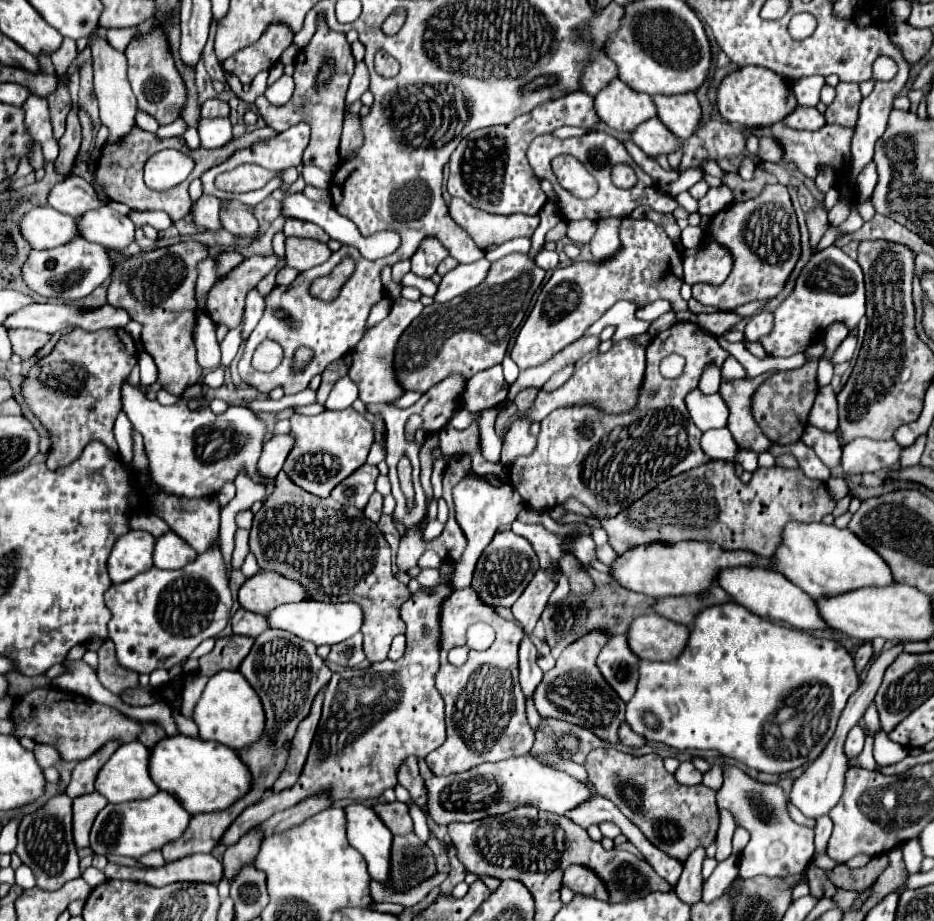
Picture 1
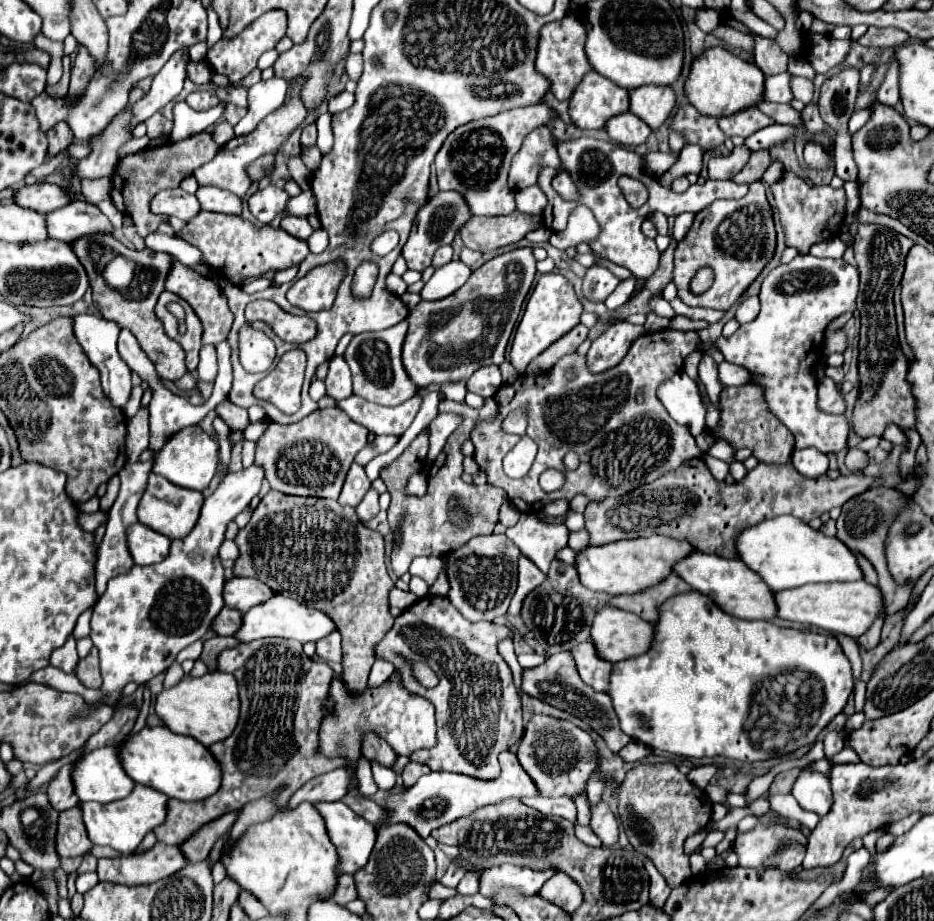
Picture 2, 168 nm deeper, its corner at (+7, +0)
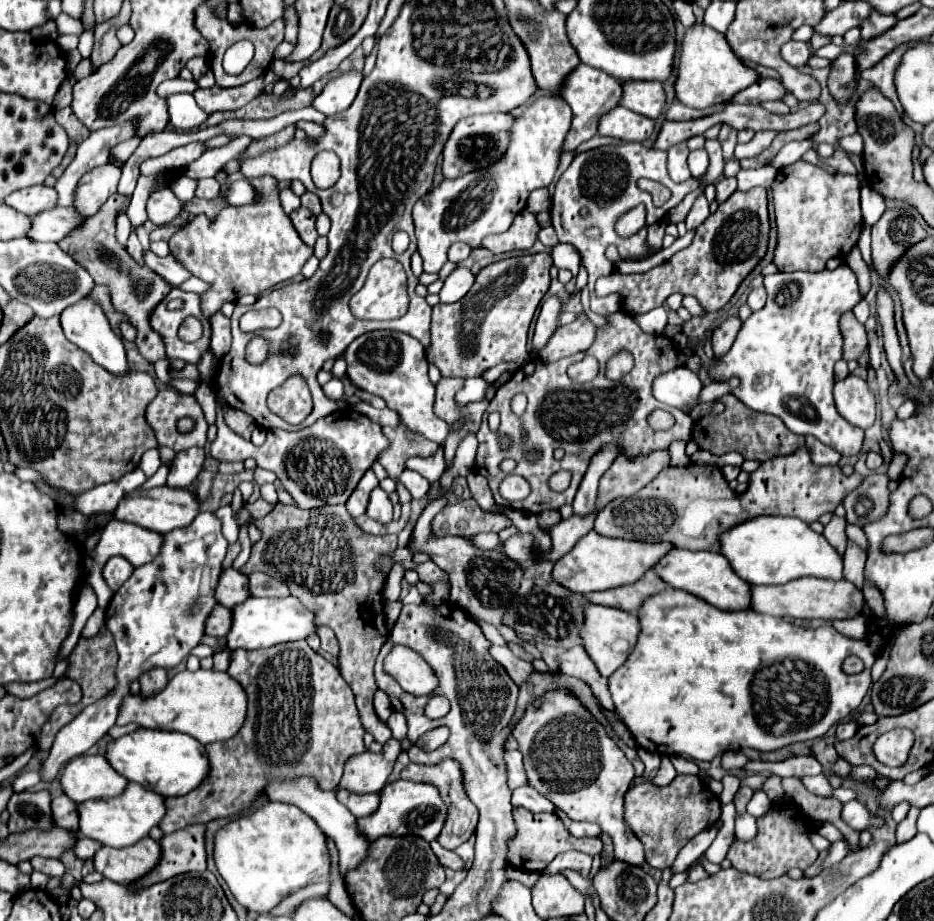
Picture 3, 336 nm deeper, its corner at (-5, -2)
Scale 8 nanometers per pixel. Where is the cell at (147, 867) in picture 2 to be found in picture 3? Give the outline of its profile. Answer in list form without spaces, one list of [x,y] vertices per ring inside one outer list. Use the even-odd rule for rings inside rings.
[[[151,837],[143,839],[143,843],[135,843],[135,847],[125,849],[113,849],[105,845],[93,859],[95,869],[101,871],[103,877],[121,885],[129,885],[143,879],[159,865],[159,861],[161,847]]]

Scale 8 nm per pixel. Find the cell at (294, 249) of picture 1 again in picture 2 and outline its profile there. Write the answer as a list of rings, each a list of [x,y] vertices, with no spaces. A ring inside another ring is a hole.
[[[201,211],[199,217],[185,223],[185,227],[175,233],[179,239],[185,239],[187,243],[195,245],[203,253],[203,263],[209,265],[217,273],[233,275],[239,281],[245,281],[249,277],[261,277],[267,271],[279,271],[287,269],[291,265],[299,265],[307,255],[309,247],[305,241],[291,237],[289,233],[283,233],[283,229],[275,229],[271,225],[255,227],[243,217],[231,217],[231,215],[219,215]]]

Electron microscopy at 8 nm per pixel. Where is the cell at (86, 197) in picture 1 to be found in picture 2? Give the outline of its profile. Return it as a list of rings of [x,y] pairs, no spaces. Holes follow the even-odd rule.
[[[35,183],[35,185],[23,185],[17,193],[13,193],[13,203],[19,207],[35,209],[37,213],[51,213],[53,209],[59,209],[69,203],[67,191],[55,183]]]

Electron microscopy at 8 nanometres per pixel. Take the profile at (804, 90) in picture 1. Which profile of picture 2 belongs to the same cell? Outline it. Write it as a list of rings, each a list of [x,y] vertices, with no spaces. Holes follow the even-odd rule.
[[[779,73],[773,77],[765,77],[765,89],[763,99],[775,101],[775,103],[789,103],[793,99],[789,89],[789,73]]]

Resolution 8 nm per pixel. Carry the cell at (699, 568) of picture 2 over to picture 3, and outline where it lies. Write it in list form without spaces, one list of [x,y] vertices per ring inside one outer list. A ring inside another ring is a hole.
[[[673,549],[669,555],[663,557],[655,565],[655,571],[675,589],[689,591],[709,603],[713,603],[719,609],[725,611],[747,611],[751,609],[751,585],[743,581],[729,561],[721,553],[711,551],[685,551],[685,549]]]

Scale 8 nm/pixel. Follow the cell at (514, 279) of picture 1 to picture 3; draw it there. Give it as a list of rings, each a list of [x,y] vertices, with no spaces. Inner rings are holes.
[[[549,253],[509,257],[509,259],[491,263],[477,273],[475,285],[469,289],[469,293],[461,301],[451,305],[443,305],[443,303],[435,305],[433,319],[431,319],[431,343],[425,349],[427,363],[435,365],[443,377],[463,377],[463,379],[479,377],[483,371],[499,363],[517,363],[519,367],[527,363],[529,361],[527,331],[539,301],[549,289],[551,263],[553,259]]]

